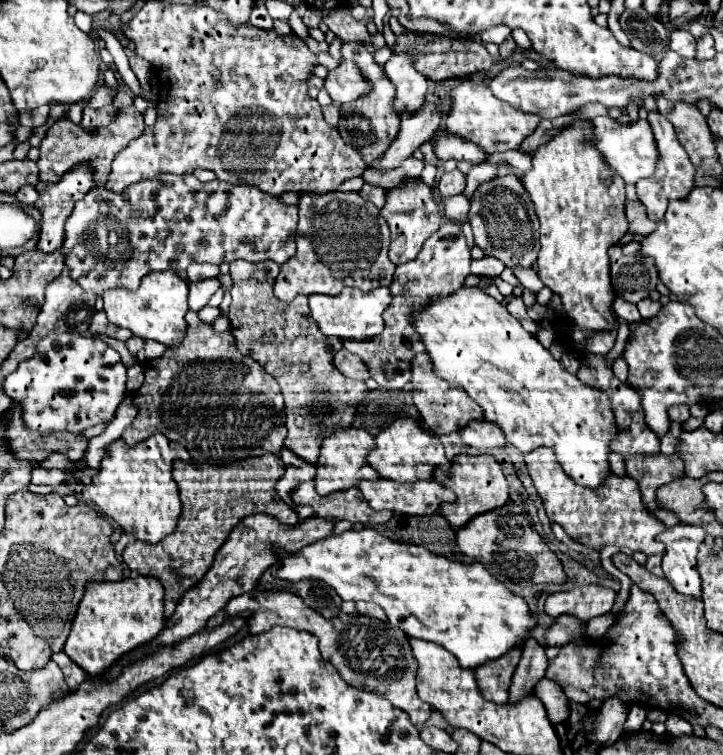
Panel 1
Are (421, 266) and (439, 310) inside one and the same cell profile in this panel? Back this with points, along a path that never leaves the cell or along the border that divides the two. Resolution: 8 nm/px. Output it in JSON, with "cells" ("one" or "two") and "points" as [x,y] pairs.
{"cells":"two","points":[[413,319],[413,314],[422,312],[422,309],[425,309],[430,303],[439,298],[449,297],[460,289]]}

